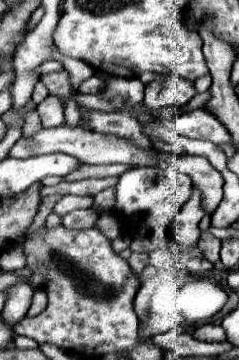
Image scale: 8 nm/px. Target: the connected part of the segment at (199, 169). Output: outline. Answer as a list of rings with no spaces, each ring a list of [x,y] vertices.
[[[180,157],[176,159],[174,167],[186,175],[192,177],[194,187],[202,193],[202,209],[206,215],[212,215],[212,211],[218,207],[222,199],[222,175],[210,165],[206,157]]]

